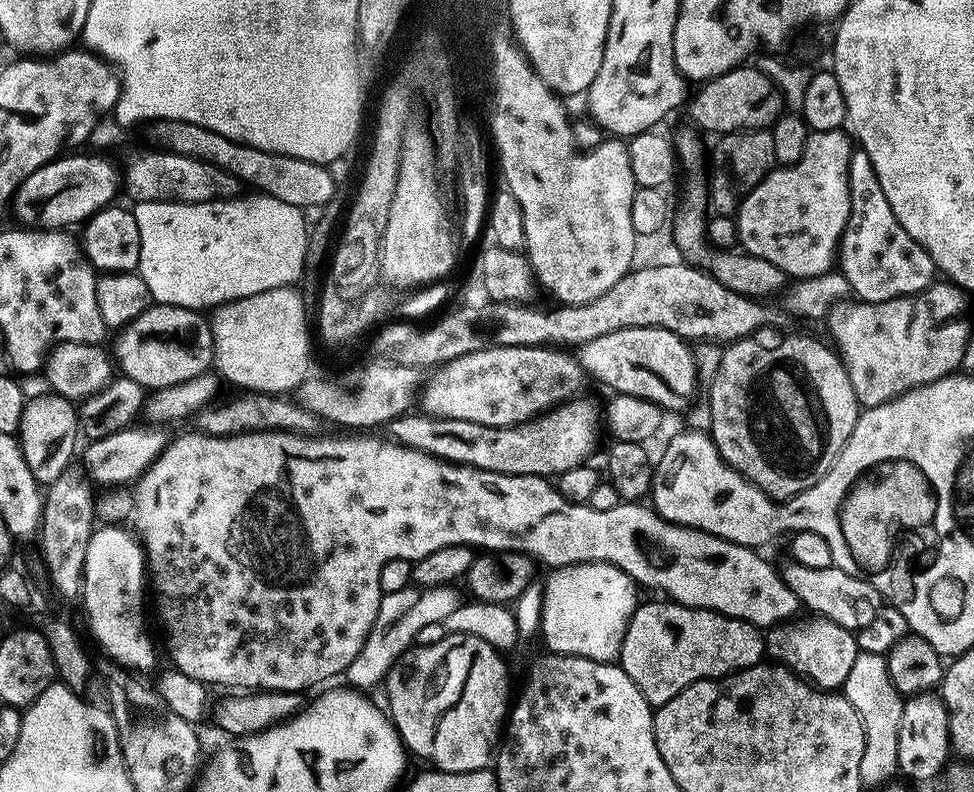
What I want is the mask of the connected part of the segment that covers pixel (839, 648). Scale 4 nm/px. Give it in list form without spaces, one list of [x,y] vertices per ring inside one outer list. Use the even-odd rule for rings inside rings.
[[[815,614],[802,616],[777,622],[767,629],[764,636],[767,655],[775,663],[792,669],[797,676],[815,684],[818,688],[843,689],[858,653],[853,629],[838,626],[838,622],[830,622],[824,616]]]

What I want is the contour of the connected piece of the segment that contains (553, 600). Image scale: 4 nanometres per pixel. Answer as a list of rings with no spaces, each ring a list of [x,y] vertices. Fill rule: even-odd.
[[[610,563],[572,564],[570,567],[555,569],[554,571],[551,571],[549,575],[551,575],[550,578],[548,580],[545,579],[545,582],[543,583],[544,594],[542,600],[542,615],[539,623],[540,636],[543,636],[547,646],[545,649],[553,655],[586,657],[587,660],[598,661],[600,663],[613,663],[619,657],[621,644],[624,641],[625,630],[628,629],[629,618],[632,617],[640,602],[640,598],[638,598],[636,594],[636,591],[638,591],[636,582],[626,575],[626,573],[621,571],[620,568],[615,567]]]

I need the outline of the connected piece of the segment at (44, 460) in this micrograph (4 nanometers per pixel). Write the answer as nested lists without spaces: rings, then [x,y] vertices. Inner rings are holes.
[[[47,394],[29,399],[25,403],[20,418],[18,439],[22,458],[26,458],[26,466],[30,466],[30,474],[34,474],[37,484],[41,486],[52,484],[64,469],[73,463],[72,455],[76,452],[76,431],[79,430],[80,423],[82,423],[82,420],[78,415],[77,405],[65,396]]]

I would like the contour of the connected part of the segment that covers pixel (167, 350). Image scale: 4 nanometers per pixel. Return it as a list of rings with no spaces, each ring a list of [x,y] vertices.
[[[153,303],[138,318],[115,333],[116,341],[110,348],[110,356],[118,369],[119,375],[126,379],[133,379],[145,390],[155,390],[164,387],[178,386],[196,375],[202,375],[213,367],[212,359],[212,330],[199,311],[191,308],[179,308],[173,304]]]

